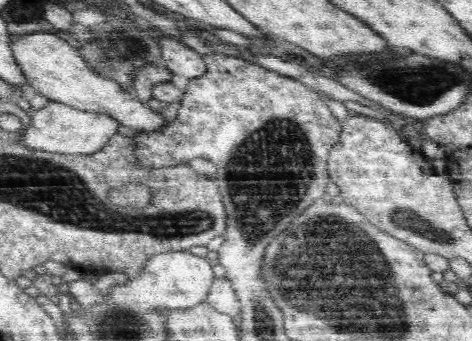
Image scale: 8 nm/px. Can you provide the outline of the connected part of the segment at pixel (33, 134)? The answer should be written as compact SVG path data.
M54 101L30 112L30 115L31 121L23 132L26 145L34 150L46 150L58 154L92 154L106 146L120 125L116 117L109 113L78 110L77 107Z

